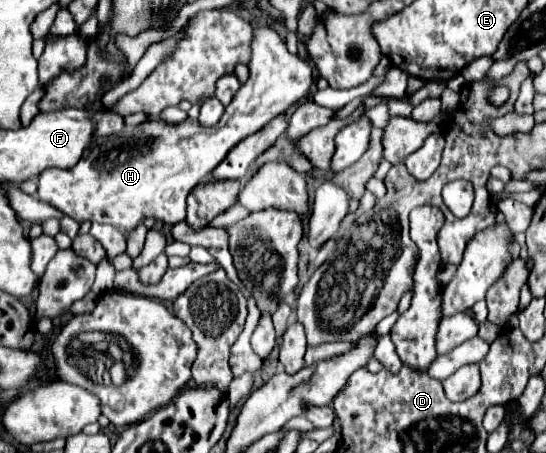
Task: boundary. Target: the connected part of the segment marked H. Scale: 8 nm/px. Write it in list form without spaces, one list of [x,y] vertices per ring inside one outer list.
[[[271,26],[255,28],[247,68],[247,82],[213,128],[205,128],[195,118],[183,122],[149,118],[141,124],[141,134],[137,136],[121,134],[97,138],[73,168],[49,168],[39,174],[39,200],[53,204],[53,208],[77,222],[89,220],[121,230],[133,230],[145,218],[155,218],[171,226],[185,222],[185,198],[191,188],[197,182],[209,180],[209,172],[213,172],[243,138],[255,134],[277,114],[287,112],[307,96],[315,70],[307,58],[289,54],[285,42]]]

